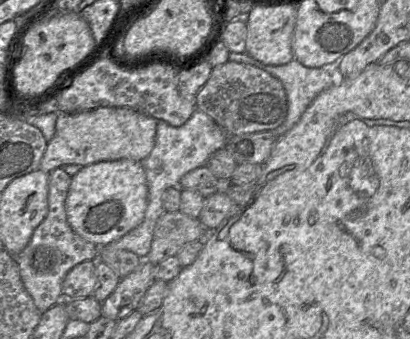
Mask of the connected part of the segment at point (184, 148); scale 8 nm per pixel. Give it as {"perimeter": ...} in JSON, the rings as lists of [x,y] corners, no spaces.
{"perimeter":[[[195,109],[190,118],[178,127],[158,119],[154,147],[151,153],[143,161],[140,161],[145,170],[148,187],[148,205],[144,219],[123,237],[106,246],[132,251],[144,260],[151,249],[156,222],[165,212],[162,202],[163,192],[169,187],[178,186],[186,173],[205,166],[212,153],[225,147],[228,136],[221,126],[200,109]]]}

